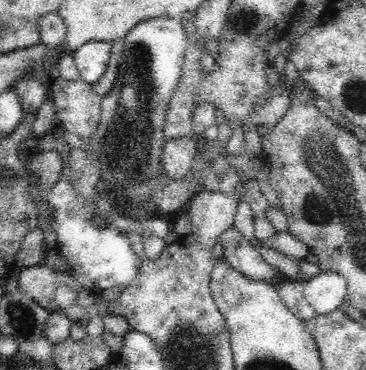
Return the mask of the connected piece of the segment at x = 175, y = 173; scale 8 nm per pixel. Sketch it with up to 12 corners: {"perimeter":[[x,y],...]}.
{"perimeter":[[198,137],[167,138],[162,172],[182,180],[192,168]]}

